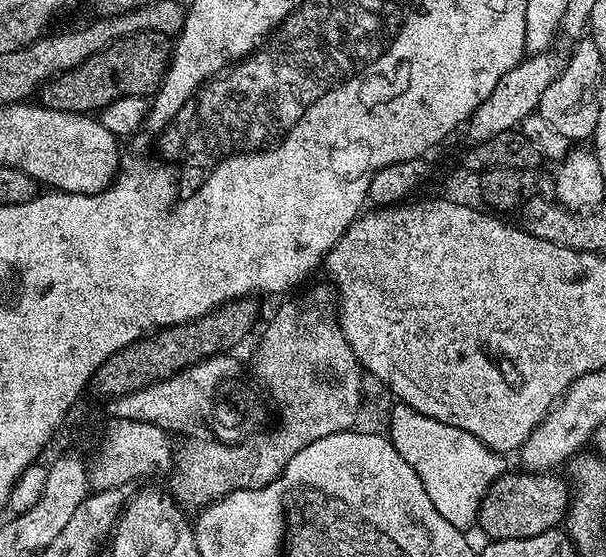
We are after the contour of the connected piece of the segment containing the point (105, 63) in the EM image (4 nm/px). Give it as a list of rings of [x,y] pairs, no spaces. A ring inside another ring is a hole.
[[[141,31],[139,34],[125,35],[115,43],[89,56],[84,63],[77,65],[63,74],[58,74],[39,87],[37,102],[40,106],[48,106],[51,110],[64,110],[70,114],[91,114],[102,111],[104,106],[121,96],[151,96],[163,85],[163,76],[167,72],[173,57],[173,42],[168,35],[156,31]]]

